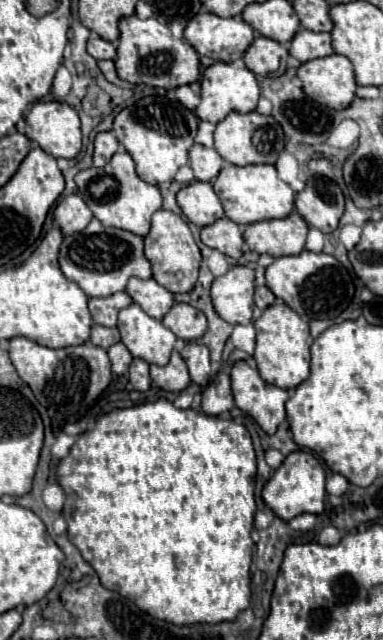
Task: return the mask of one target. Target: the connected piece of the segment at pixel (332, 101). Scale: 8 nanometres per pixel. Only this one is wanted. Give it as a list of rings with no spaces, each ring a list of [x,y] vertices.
[[[338,53],[306,61],[298,67],[298,79],[310,99],[332,109],[346,109],[356,95],[352,63]]]

